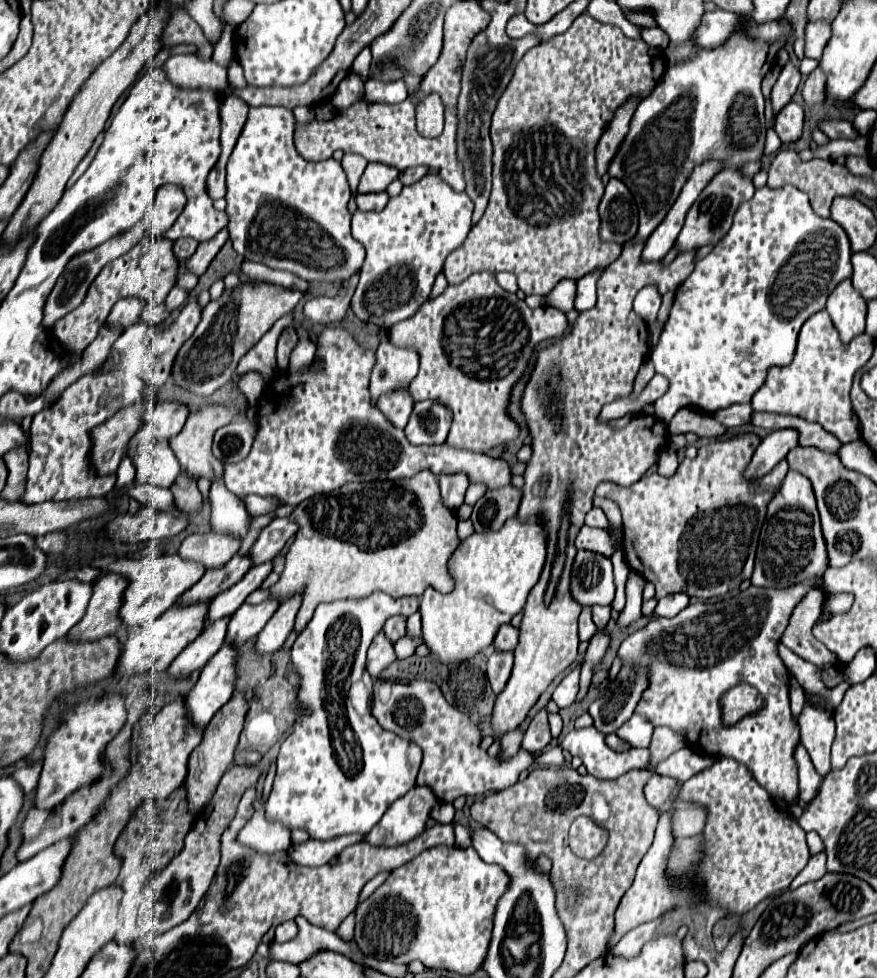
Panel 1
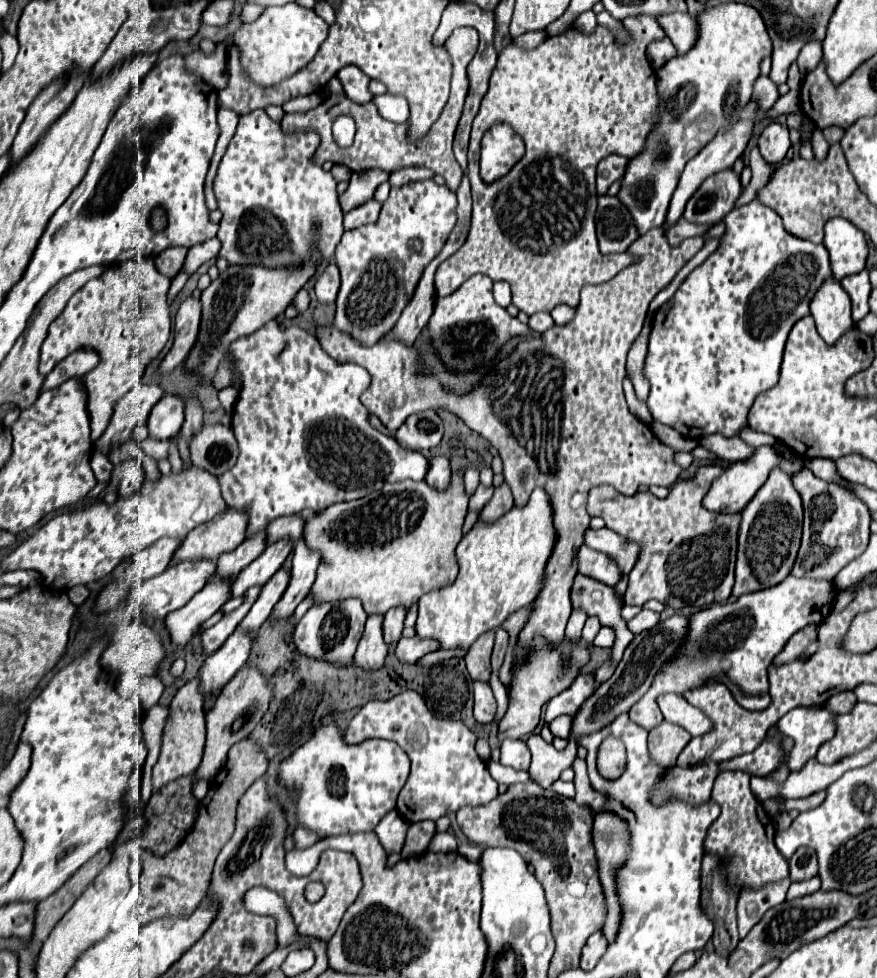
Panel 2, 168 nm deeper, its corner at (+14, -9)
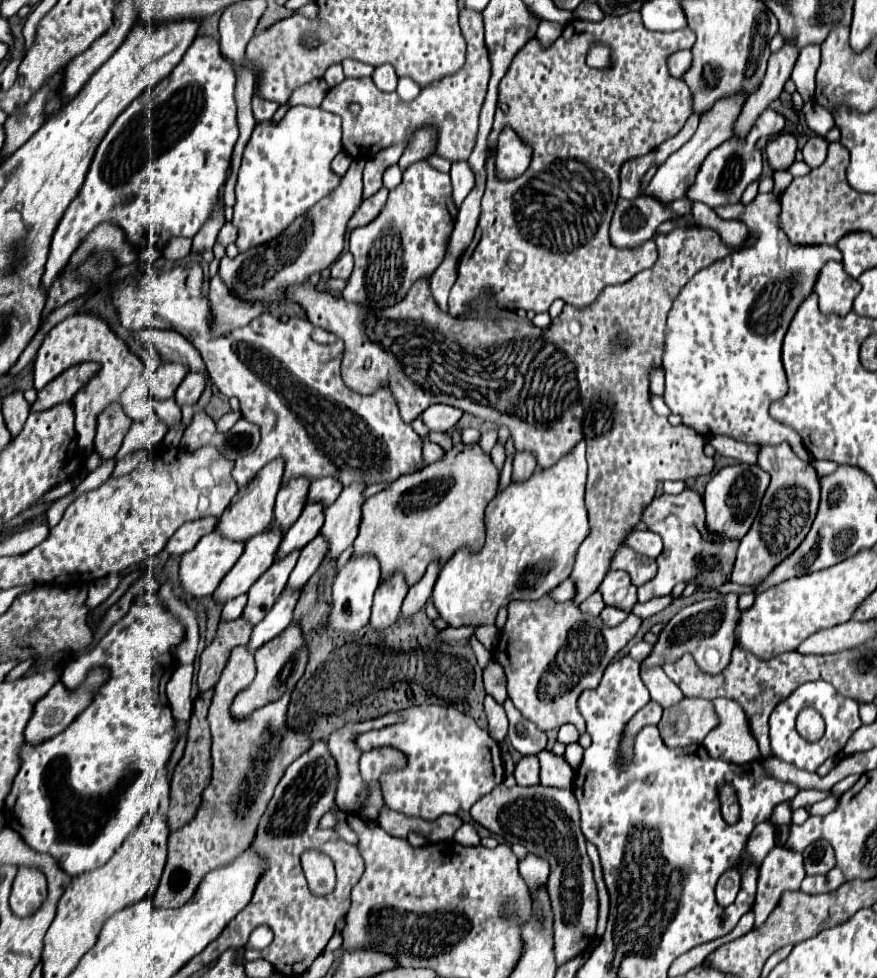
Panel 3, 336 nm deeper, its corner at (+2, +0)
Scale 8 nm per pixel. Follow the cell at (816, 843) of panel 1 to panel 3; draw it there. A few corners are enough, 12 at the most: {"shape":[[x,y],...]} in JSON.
{"shape":[[826,839],[804,849],[806,875],[828,873],[836,865]]}

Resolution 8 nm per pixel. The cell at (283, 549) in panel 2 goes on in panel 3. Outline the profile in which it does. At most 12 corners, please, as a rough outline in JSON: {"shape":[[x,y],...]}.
{"shape":[[308,503],[286,531],[276,559],[312,541],[324,523],[324,507]]}

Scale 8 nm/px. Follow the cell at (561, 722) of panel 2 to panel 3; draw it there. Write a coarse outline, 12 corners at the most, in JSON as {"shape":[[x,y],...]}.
{"shape":[[564,725],[558,731],[558,741],[564,745],[576,743],[580,733],[574,725]]}

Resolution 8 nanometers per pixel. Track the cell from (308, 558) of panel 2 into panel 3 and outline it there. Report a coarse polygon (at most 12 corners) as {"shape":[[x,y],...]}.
{"shape":[[366,483],[344,487],[324,511],[320,533],[332,543],[324,561],[358,537]]}

